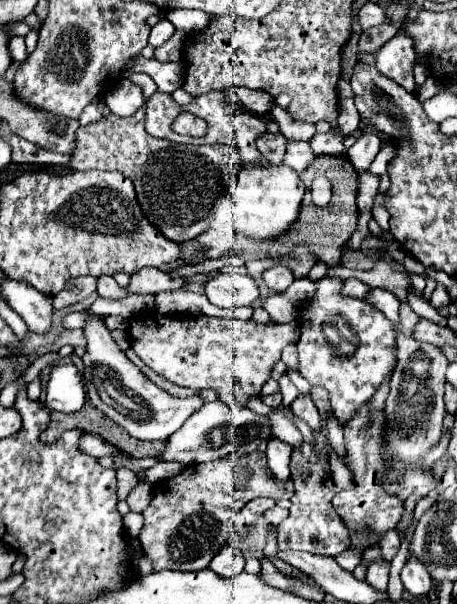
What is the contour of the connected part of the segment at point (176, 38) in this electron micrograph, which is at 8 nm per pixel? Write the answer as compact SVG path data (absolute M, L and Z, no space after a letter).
M175 30L173 36L159 48L155 48L155 60L159 62L179 62L181 60L181 48L183 48L183 40L185 40L185 32Z

